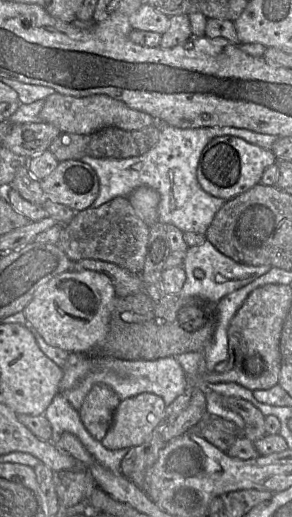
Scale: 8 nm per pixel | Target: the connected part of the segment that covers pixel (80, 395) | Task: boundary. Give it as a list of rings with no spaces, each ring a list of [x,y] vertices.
[[[90,357],[97,359],[101,369],[88,374],[85,379],[73,389],[60,392],[77,411],[80,410],[91,388],[99,383],[110,387],[120,400],[134,397],[141,393],[152,393],[160,396],[167,406],[190,386],[188,376],[175,357],[166,357],[153,361]]]

